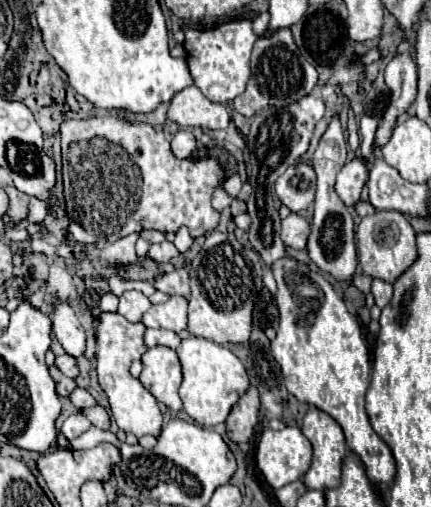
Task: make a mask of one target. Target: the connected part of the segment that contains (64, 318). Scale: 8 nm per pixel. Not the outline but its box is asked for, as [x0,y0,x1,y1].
[50,302,86,358]

